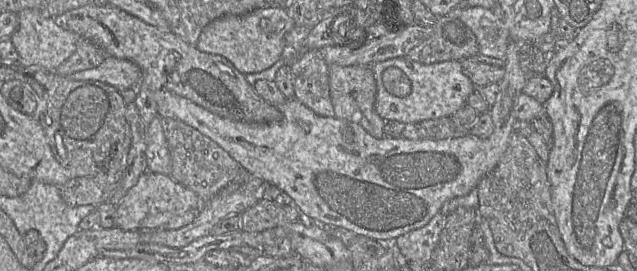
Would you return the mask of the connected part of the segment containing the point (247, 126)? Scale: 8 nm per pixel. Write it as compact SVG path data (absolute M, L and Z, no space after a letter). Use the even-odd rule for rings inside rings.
M510 42L505 54L505 74L498 83L496 100L488 111L494 130L486 139L475 138L469 134L442 140L429 137L410 140L387 136L378 139L371 136L359 123L336 116L319 116L296 98L287 99L281 106L277 106L282 113L282 119L274 123L223 118L184 97L164 90L156 92L155 101L161 118L177 119L197 129L222 147L250 174L284 191L304 215L318 224L324 227L342 227L378 241L394 242L399 236L427 225L447 201L465 196L476 189L480 180L497 166L513 133L513 124L517 120L514 107L523 93L527 79L528 76L519 65L518 45ZM346 128L353 131L351 142L345 140Z

